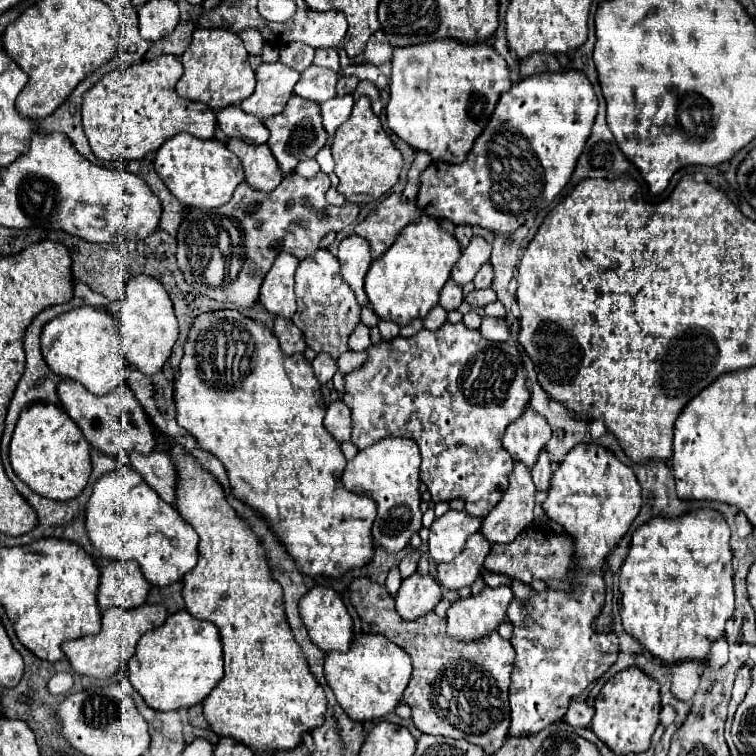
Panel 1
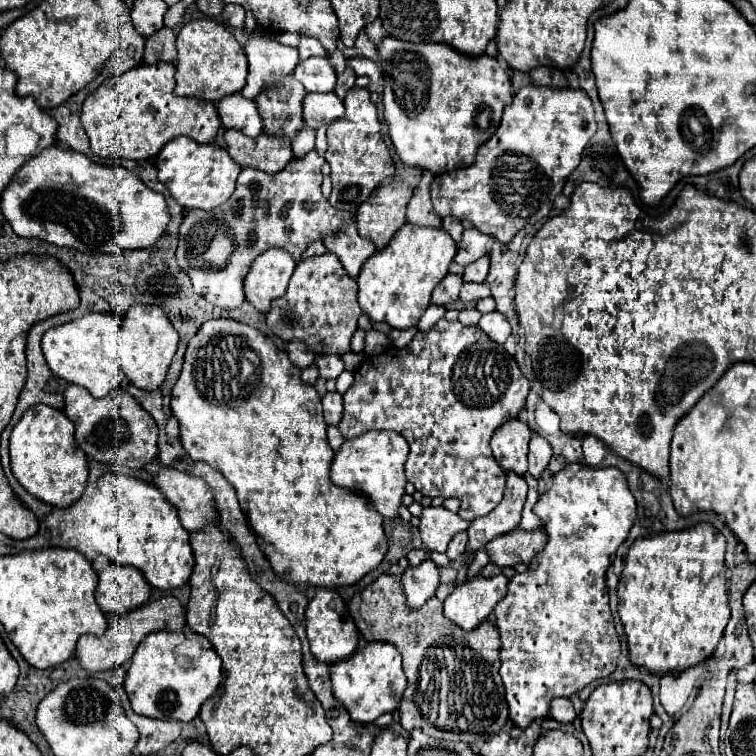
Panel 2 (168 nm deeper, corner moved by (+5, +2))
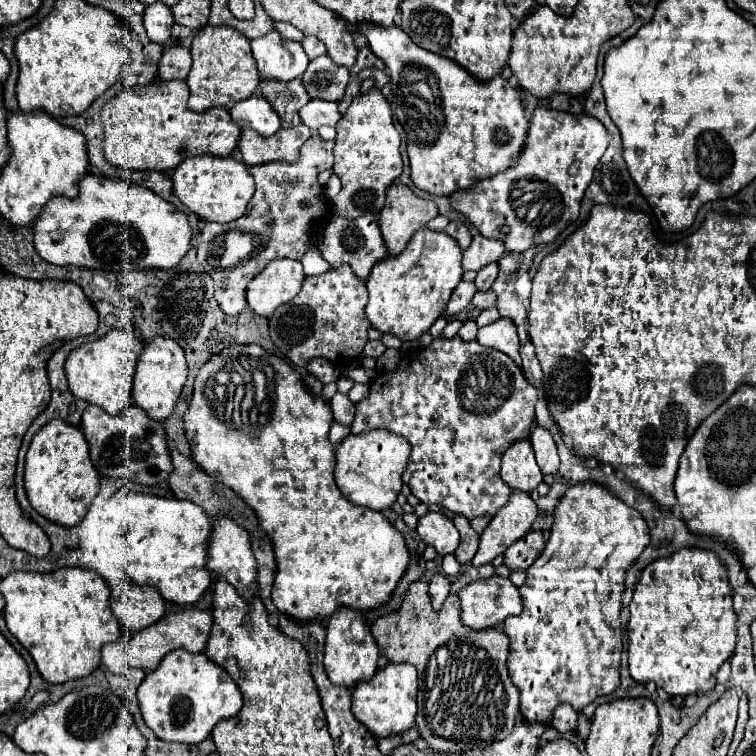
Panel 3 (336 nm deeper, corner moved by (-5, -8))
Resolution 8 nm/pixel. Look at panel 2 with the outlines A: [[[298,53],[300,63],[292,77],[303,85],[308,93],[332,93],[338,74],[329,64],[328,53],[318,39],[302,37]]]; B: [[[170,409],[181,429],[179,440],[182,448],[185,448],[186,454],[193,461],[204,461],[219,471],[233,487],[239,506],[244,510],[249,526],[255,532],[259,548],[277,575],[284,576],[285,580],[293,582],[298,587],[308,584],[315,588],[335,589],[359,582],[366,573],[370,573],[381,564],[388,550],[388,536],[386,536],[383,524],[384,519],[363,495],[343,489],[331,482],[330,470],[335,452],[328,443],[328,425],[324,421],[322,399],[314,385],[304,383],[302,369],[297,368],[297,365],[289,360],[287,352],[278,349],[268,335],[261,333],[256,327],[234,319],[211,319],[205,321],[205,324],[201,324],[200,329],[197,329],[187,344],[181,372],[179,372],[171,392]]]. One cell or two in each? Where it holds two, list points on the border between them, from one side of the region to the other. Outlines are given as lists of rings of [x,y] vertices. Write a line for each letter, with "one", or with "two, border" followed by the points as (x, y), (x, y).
A: two, border (327, 58), (323, 56), (309, 56), (305, 60), (300, 60)
B: one

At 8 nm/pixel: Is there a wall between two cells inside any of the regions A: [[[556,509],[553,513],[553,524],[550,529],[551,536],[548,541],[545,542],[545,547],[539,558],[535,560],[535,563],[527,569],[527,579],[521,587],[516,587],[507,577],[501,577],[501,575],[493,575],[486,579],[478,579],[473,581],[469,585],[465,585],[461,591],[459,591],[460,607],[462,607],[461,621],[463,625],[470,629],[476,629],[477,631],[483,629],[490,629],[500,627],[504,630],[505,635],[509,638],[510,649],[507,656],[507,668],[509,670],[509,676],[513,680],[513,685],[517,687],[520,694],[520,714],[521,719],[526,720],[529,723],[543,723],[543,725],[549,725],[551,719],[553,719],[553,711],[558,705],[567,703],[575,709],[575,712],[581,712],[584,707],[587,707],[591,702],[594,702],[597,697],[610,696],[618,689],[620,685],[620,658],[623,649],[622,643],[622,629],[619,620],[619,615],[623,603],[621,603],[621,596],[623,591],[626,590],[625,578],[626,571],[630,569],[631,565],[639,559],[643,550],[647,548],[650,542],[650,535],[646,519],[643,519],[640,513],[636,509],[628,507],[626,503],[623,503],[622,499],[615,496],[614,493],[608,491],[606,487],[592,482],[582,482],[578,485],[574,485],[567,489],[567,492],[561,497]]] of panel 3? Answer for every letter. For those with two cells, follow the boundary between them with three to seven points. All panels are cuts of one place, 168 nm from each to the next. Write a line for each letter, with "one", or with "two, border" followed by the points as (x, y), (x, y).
A: two, border (518, 587), (521, 597), (521, 609), (517, 614), (507, 616), (501, 622), (500, 627)

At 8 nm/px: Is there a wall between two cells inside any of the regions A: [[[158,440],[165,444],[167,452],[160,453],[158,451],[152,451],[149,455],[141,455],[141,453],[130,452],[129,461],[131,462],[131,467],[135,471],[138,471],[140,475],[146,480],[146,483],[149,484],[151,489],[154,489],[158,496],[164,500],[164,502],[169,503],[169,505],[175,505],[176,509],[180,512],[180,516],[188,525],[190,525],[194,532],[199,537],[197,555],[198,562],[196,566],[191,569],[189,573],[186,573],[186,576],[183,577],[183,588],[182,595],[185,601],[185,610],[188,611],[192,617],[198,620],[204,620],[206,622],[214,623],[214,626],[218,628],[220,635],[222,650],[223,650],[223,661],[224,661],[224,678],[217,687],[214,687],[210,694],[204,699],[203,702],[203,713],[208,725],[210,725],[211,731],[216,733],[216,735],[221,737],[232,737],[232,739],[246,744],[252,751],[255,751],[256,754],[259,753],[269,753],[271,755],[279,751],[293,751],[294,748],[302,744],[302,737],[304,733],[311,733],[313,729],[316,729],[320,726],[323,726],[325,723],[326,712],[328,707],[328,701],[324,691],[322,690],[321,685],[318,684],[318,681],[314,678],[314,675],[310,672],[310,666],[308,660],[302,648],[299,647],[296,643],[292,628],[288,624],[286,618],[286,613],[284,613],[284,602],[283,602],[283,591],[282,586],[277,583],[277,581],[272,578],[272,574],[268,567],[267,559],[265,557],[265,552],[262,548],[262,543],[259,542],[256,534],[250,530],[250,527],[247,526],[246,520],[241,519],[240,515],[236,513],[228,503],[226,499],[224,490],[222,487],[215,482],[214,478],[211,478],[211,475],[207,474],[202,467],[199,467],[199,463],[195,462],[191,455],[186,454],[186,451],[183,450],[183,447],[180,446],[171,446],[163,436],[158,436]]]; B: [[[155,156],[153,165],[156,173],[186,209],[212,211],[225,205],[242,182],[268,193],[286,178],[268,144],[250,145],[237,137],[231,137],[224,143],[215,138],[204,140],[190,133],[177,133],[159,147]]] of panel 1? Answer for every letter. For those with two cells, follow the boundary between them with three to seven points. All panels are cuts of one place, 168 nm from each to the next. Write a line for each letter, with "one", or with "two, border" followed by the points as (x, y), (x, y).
A: two, border (167, 452), (166, 454), (172, 461), (178, 475), (174, 504)
B: two, border (224, 144), (239, 158), (245, 181)

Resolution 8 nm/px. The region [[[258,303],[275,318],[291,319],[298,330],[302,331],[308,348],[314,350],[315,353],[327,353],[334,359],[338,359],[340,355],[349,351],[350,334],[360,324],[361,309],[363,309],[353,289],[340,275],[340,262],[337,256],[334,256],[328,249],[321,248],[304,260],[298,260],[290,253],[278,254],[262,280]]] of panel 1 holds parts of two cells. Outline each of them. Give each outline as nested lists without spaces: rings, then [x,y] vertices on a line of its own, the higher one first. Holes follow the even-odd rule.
[[[319,248],[296,268],[294,291],[297,309],[292,323],[302,331],[306,346],[315,353],[327,353],[338,359],[349,351],[350,334],[361,322],[363,306],[348,283],[340,275],[340,262],[328,249]]]
[[[282,252],[262,280],[258,303],[275,318],[291,319],[297,309],[294,284],[298,264],[294,255]]]

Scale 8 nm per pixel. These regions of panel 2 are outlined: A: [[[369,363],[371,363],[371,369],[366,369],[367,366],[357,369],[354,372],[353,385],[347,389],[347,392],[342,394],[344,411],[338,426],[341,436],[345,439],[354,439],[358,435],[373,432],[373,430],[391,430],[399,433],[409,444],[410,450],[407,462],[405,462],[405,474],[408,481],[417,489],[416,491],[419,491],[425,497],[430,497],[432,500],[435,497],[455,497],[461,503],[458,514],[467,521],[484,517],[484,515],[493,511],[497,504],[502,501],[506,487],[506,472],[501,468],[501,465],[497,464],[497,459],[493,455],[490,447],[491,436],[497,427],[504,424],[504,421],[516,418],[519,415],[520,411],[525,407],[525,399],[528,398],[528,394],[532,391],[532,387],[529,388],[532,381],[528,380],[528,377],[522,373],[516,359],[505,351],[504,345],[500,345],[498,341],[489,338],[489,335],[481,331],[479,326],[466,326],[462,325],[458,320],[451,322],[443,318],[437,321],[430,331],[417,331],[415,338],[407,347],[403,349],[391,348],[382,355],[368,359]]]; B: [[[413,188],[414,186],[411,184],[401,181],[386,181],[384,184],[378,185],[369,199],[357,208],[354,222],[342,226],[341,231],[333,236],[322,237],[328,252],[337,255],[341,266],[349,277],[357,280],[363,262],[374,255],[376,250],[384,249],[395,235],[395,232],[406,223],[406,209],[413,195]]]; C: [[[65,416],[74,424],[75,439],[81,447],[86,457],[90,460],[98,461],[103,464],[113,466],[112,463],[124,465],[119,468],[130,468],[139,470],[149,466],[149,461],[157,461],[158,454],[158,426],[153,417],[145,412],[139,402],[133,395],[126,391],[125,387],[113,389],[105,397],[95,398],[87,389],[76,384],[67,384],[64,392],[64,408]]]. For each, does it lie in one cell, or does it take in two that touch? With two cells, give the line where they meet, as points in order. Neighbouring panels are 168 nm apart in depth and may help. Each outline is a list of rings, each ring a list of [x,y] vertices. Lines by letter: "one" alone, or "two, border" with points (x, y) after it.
A: one
B: two, border (354, 222), (356, 230), (362, 236), (368, 238), (376, 249)
C: one

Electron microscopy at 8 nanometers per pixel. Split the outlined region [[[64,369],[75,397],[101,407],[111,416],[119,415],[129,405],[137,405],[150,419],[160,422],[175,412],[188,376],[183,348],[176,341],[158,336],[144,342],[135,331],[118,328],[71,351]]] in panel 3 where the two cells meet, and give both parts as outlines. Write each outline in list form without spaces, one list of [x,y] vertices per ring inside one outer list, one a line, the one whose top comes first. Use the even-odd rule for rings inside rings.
[[[113,328],[104,337],[91,339],[87,344],[74,349],[64,365],[70,391],[75,397],[101,407],[111,416],[119,415],[120,411],[135,403],[132,386],[137,360],[143,346],[144,340],[135,331]]]
[[[158,336],[150,342],[144,342],[143,351],[137,360],[132,386],[134,405],[143,408],[150,419],[164,422],[175,412],[187,376],[188,366],[185,354],[176,341],[170,337]]]

